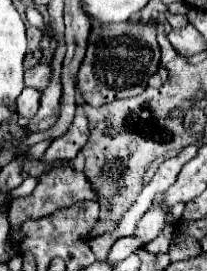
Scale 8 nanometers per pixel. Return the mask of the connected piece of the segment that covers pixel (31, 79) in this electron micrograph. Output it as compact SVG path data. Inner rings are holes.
M36 64L24 72L24 84L38 88L38 90L44 90L50 82L50 76L52 76L50 64Z

